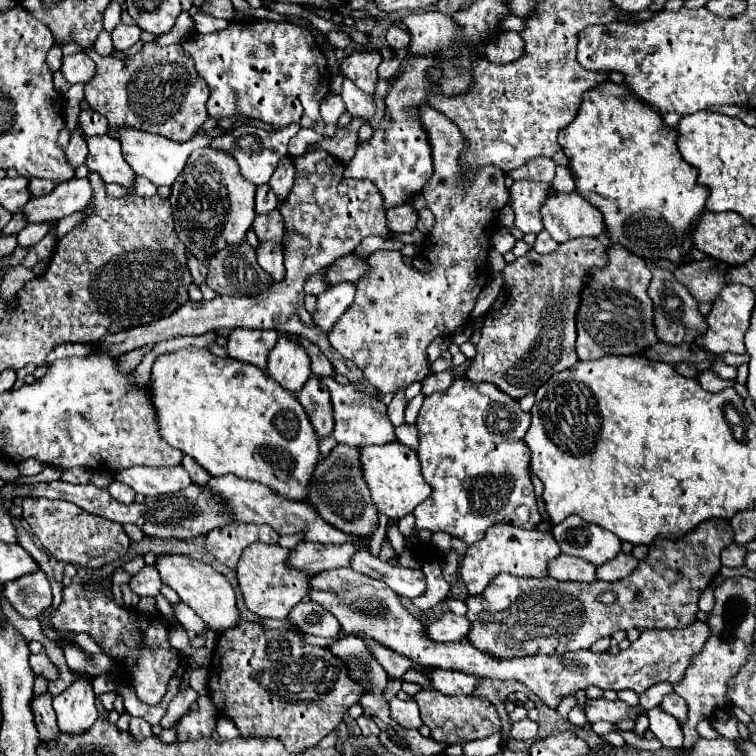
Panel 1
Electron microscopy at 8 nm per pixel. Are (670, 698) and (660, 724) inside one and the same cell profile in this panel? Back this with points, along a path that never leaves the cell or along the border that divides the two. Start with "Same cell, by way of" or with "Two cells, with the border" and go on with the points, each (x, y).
Two cells, with the border (660, 706), (665, 711), (667, 711), (667, 713), (673, 715), (673, 717), (677, 719), (678, 724), (682, 726)

